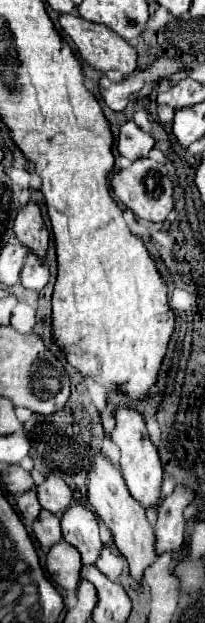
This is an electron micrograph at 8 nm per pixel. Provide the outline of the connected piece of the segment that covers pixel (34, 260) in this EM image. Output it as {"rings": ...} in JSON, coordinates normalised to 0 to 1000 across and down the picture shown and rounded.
{"rings":[[[161,408],[132,411],[102,433],[102,456],[141,465],[200,465],[239,453],[239,430]]]}

